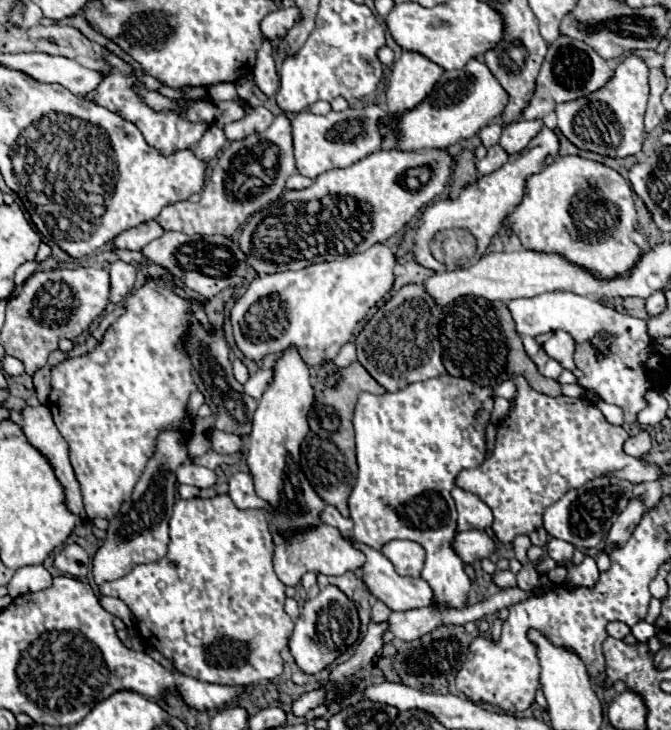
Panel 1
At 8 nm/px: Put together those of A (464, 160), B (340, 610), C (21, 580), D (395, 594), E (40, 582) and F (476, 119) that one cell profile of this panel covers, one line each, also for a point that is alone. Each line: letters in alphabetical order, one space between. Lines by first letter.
A
B
C E
D
F

